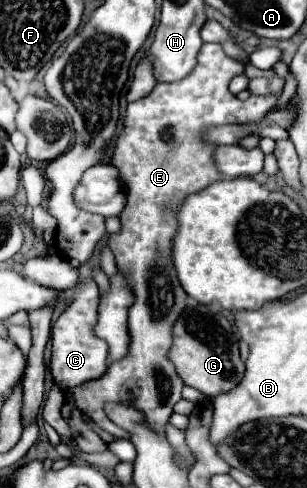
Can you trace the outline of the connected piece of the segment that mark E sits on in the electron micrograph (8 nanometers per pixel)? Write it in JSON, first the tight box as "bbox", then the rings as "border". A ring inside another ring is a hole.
{"bbox":[69,44,278,438],"border":[[[203,44],[195,70],[185,76],[179,82],[173,84],[157,84],[153,92],[133,104],[127,106],[125,118],[123,118],[123,130],[119,132],[119,138],[115,142],[113,154],[109,164],[119,170],[119,178],[125,186],[125,208],[119,214],[121,230],[117,234],[109,236],[109,248],[115,254],[117,268],[125,270],[129,274],[133,292],[135,292],[135,304],[129,310],[129,334],[131,334],[131,346],[129,356],[123,358],[119,364],[113,364],[107,372],[107,376],[99,380],[87,382],[87,388],[83,384],[69,390],[69,400],[77,404],[79,410],[87,412],[95,424],[99,424],[103,430],[119,436],[119,438],[131,438],[131,434],[117,424],[109,420],[103,406],[109,402],[125,402],[143,412],[145,424],[165,436],[165,426],[169,424],[169,418],[173,414],[173,406],[181,400],[181,388],[185,386],[183,380],[177,376],[173,364],[167,360],[167,350],[171,346],[171,324],[177,320],[177,316],[183,312],[187,294],[181,288],[173,262],[171,262],[171,238],[175,236],[175,212],[183,204],[185,196],[197,190],[203,190],[203,186],[209,186],[215,180],[221,180],[223,176],[215,170],[211,152],[213,144],[201,142],[201,132],[207,126],[219,126],[219,124],[235,124],[235,122],[253,122],[261,118],[267,110],[271,110],[278,98],[275,96],[254,96],[241,102],[237,96],[229,92],[229,80],[237,74],[243,74],[245,66],[233,58],[229,58],[221,44]]]}

